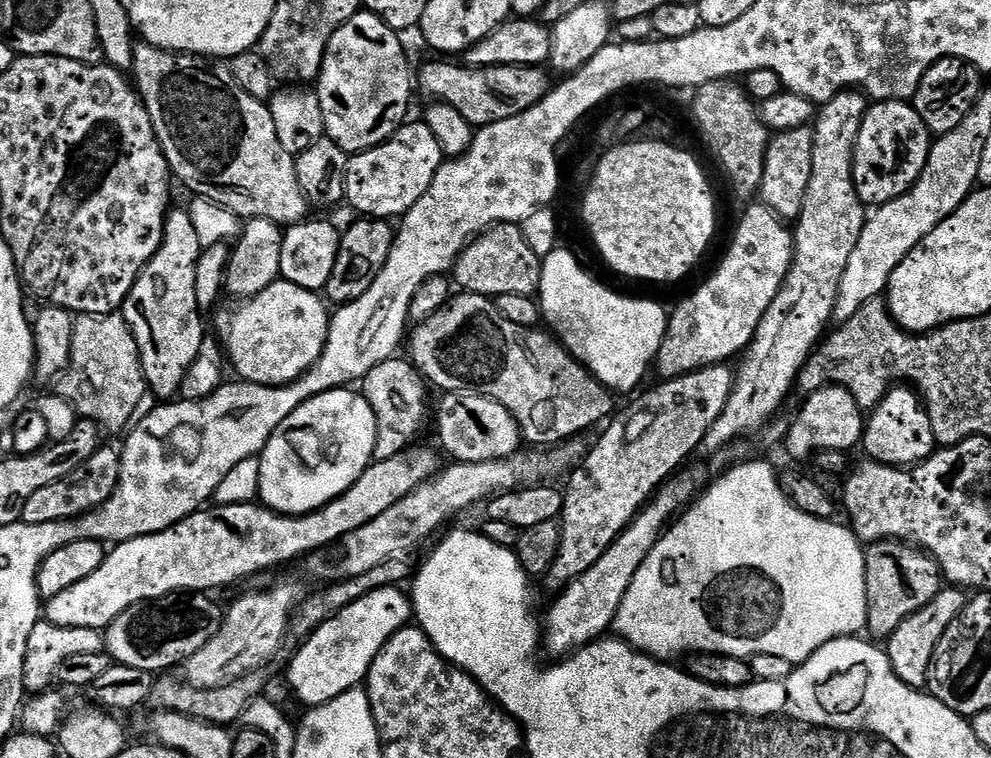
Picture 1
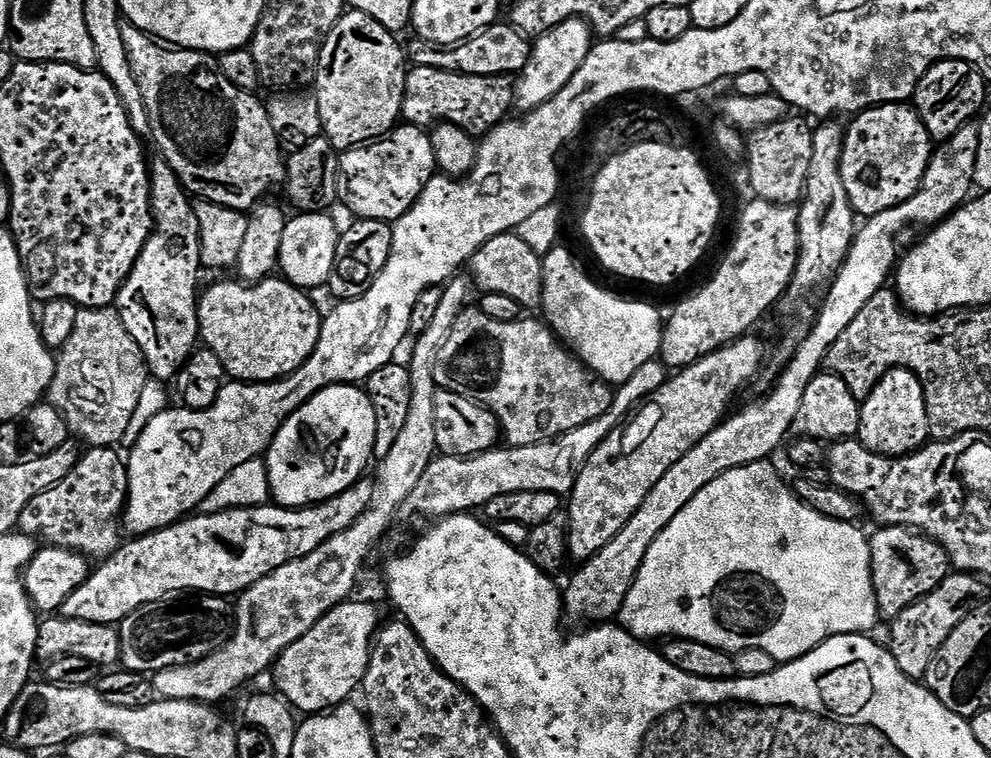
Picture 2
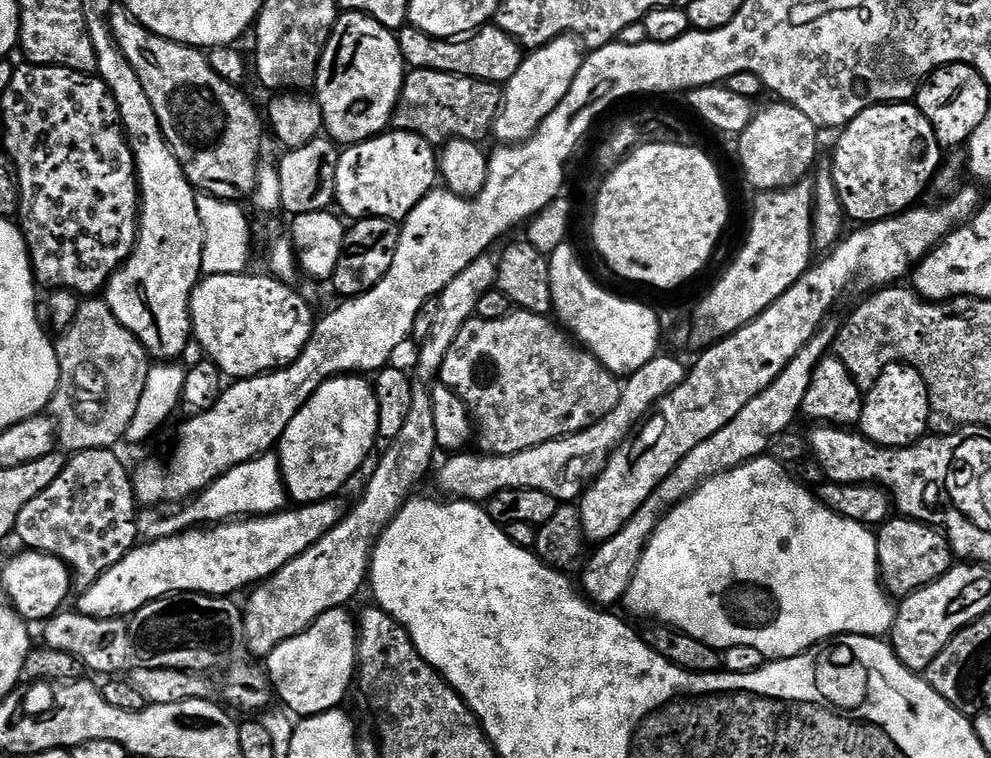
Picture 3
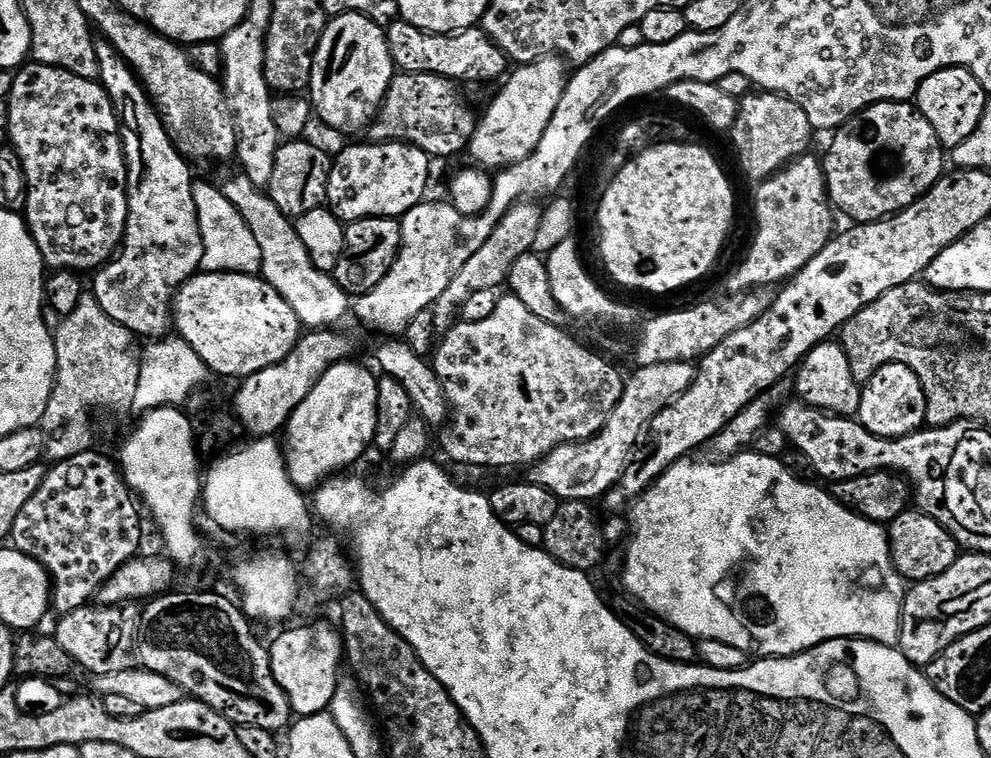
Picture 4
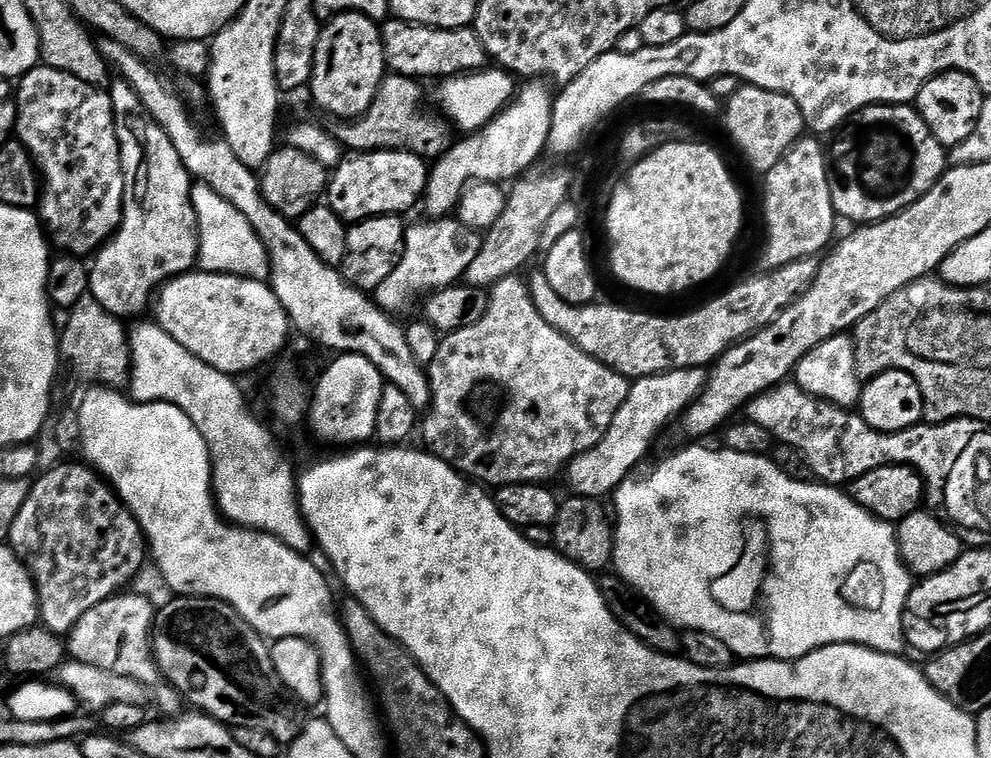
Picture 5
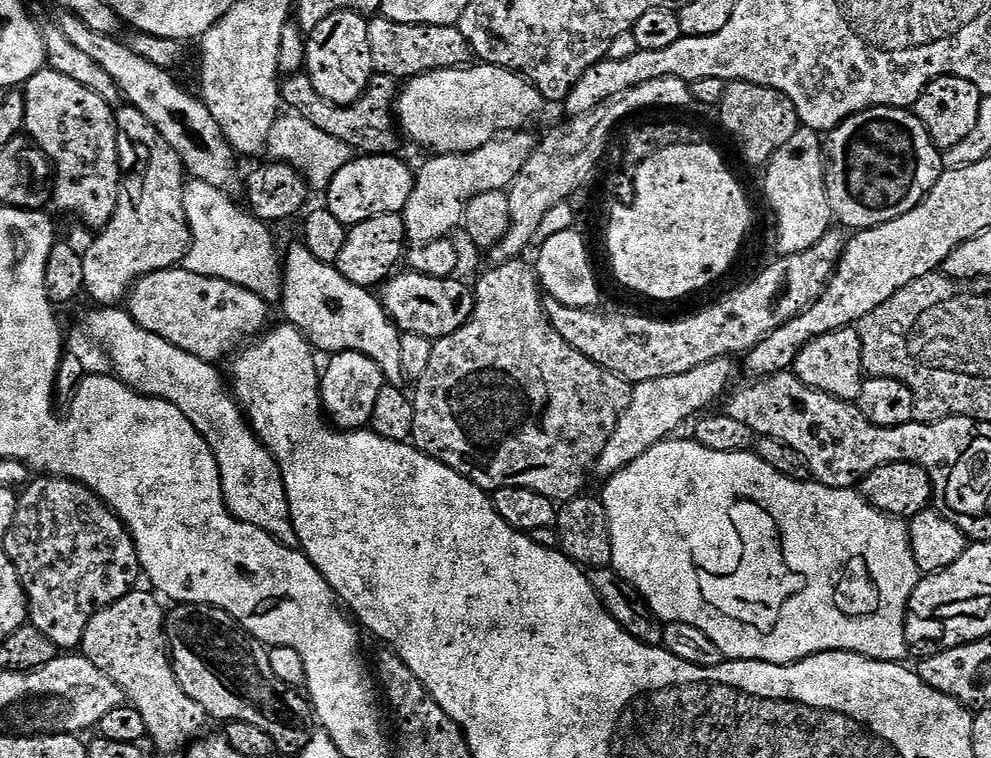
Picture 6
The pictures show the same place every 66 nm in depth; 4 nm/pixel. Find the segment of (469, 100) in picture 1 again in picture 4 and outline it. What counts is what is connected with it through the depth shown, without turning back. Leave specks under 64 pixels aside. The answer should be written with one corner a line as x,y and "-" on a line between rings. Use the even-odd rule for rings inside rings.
400,72
393,78
390,90
386,90
380,112
367,129
367,139
378,144
413,144
437,161
463,153
476,130
478,112
464,101
460,88
457,81
434,74

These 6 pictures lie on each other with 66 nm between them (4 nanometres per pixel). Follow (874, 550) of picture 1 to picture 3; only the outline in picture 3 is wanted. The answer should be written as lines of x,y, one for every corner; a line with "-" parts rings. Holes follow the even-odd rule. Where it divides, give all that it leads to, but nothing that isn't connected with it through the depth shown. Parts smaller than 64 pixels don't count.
885,520
876,532
876,549
880,583
884,585
885,593
892,598
903,598
930,586
954,566
954,553
943,531
931,524
924,524
921,520

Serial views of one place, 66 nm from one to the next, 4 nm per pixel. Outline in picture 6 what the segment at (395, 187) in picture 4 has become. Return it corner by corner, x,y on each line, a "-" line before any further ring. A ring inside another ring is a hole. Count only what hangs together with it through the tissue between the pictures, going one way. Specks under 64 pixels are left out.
357,155
328,184
326,207
338,222
345,226
361,224
366,218
374,218
378,214
403,213
406,202
410,202
410,194
414,190
416,173
413,165
399,160
399,155
386,156

